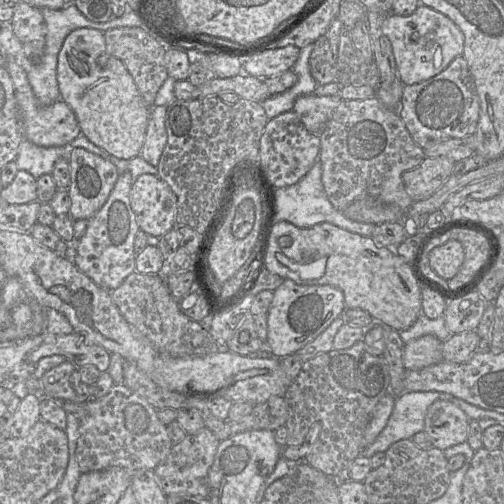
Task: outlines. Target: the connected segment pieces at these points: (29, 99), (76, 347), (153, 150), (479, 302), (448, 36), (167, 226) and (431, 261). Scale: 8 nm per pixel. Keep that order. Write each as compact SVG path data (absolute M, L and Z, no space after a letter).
M13 60L8 61L6 68L13 81L24 138L37 146L65 147L82 134L76 116L66 102L58 100L49 106L41 106L33 93L25 70Z
M78 333L68 335L47 334L40 346L33 349L25 362L37 364L44 357L62 355L70 360L76 368L96 366L103 373L110 364L110 353L103 347L88 344Z
M152 106L150 108L146 135L140 156L149 164L157 167L165 145L167 106Z
M475 290L462 297L447 300L443 314L446 328L451 334L476 330L487 304Z
M423 4L409 16L390 13L382 24L382 31L391 42L399 78L404 85L436 76L464 50L464 35L456 24L446 15Z
M142 174L130 190L130 204L140 230L163 237L176 226L177 198L159 176Z
M443 233L425 243L419 267L424 276L446 285L446 281L459 271L464 256L462 244L455 239L446 239L446 233Z

